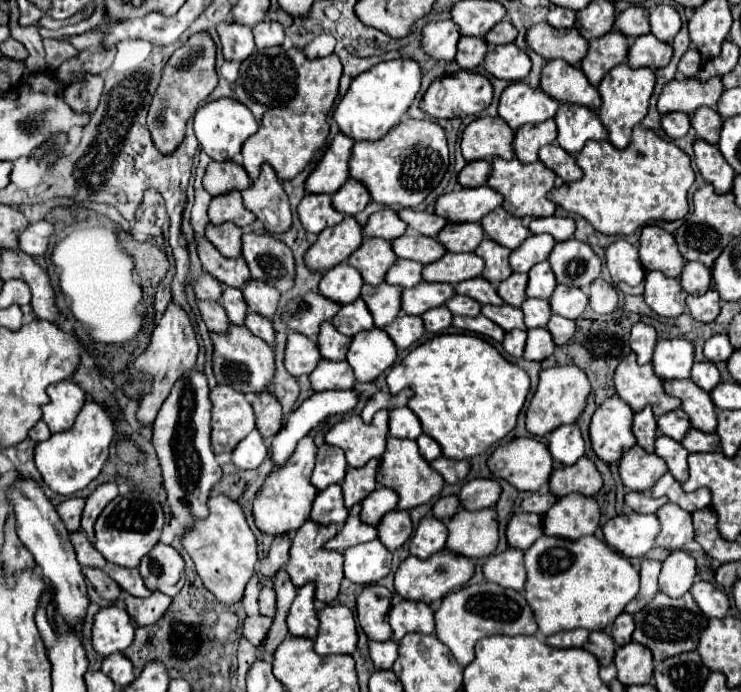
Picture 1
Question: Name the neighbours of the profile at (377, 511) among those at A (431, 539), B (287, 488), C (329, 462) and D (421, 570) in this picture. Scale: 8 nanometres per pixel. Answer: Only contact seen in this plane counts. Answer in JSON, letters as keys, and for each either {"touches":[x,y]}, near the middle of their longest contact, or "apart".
{"A":"apart","B":"apart","C":"apart","D":"apart"}

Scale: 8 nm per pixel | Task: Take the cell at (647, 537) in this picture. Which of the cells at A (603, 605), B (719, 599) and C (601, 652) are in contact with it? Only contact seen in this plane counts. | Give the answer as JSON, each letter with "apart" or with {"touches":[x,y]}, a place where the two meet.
{"A":{"touches":[617,550]},"B":"apart","C":"apart"}

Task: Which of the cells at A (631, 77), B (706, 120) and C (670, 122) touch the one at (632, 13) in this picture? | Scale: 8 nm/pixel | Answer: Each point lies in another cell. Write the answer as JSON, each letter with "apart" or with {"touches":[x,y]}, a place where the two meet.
{"A":"apart","B":"apart","C":"apart"}

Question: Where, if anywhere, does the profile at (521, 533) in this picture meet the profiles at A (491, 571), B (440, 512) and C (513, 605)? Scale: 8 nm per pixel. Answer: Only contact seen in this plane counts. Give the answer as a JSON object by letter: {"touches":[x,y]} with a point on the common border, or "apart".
{"A":{"touches":[516,548]},"B":"apart","C":"apart"}

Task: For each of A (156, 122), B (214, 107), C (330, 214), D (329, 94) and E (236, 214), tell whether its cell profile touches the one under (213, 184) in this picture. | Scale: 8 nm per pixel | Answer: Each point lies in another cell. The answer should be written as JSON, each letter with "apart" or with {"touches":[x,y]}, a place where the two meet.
{"A":"apart","B":{"touches":[221,160]},"C":"apart","D":{"touches":[246,173]},"E":{"touches":[227,192]}}

